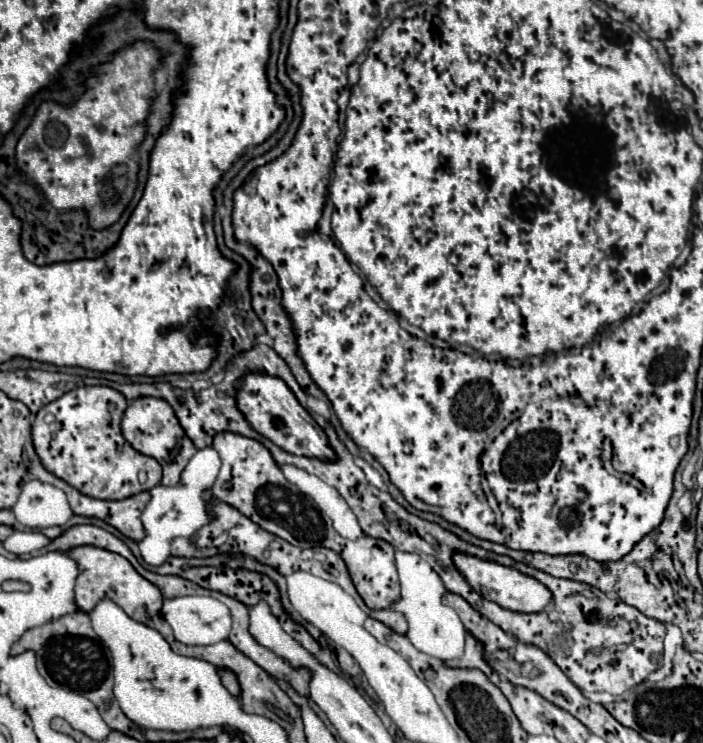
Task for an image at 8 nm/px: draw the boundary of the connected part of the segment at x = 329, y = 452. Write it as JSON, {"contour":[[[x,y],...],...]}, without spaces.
{"contour":[[[260,372],[248,374],[246,378],[242,378],[236,400],[238,400],[238,408],[242,410],[246,420],[252,424],[252,428],[256,428],[262,436],[272,440],[282,450],[296,456],[318,458],[324,462],[332,462],[336,458],[334,448],[328,444],[326,432],[314,422],[314,418],[306,412],[306,408],[300,406],[296,396],[280,378],[272,378]]]}

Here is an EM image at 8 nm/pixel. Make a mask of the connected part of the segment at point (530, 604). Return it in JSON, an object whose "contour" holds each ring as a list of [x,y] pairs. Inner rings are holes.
{"contour":[[[454,552],[454,554],[452,554],[452,562],[454,562],[454,566],[458,568],[458,572],[468,580],[468,584],[470,584],[482,598],[492,600],[492,602],[500,604],[502,608],[530,614],[530,612],[540,612],[540,610],[544,610],[544,608],[550,604],[550,600],[552,600],[552,594],[548,592],[548,588],[546,588],[544,584],[540,584],[536,578],[530,578],[530,576],[518,572],[516,568],[502,566],[502,564],[492,562],[492,560],[482,560],[482,558],[464,554],[464,552]]]}

